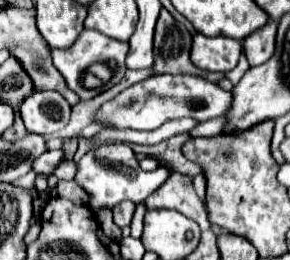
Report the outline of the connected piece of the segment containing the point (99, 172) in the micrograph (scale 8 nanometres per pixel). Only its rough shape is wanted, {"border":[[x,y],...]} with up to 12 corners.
{"border":[[128,144],[92,146],[74,182],[98,216],[144,202],[170,176],[144,172]]}

